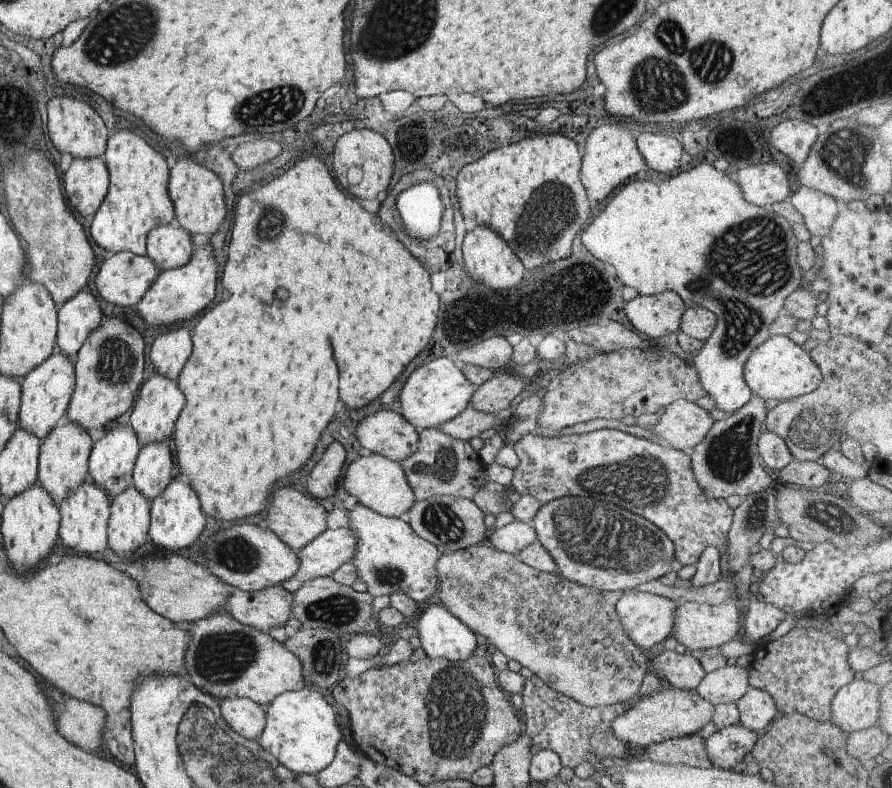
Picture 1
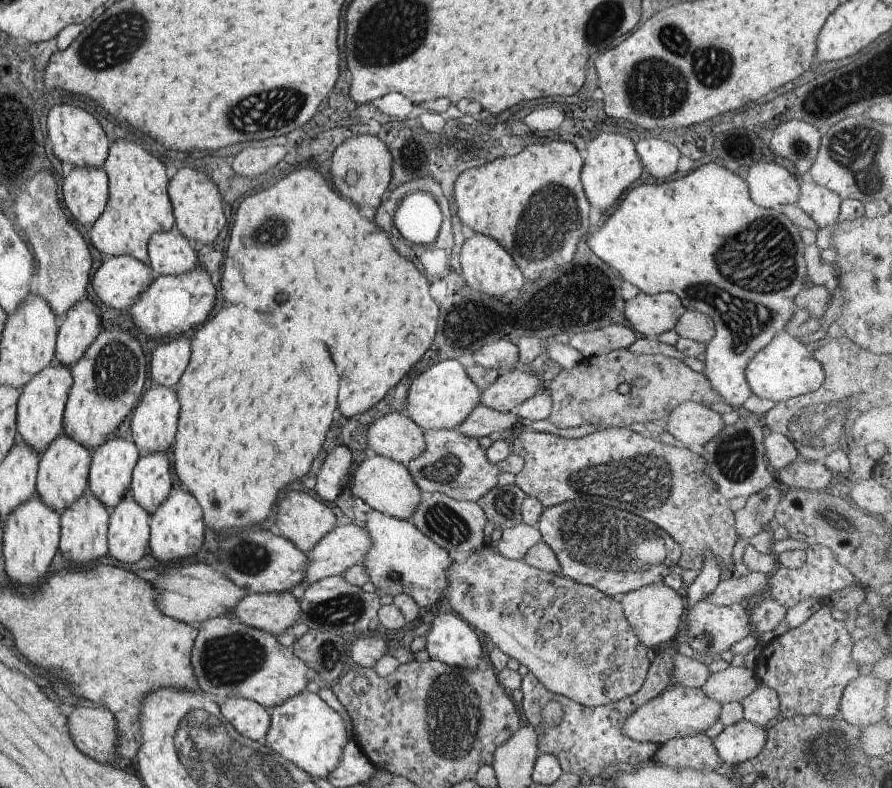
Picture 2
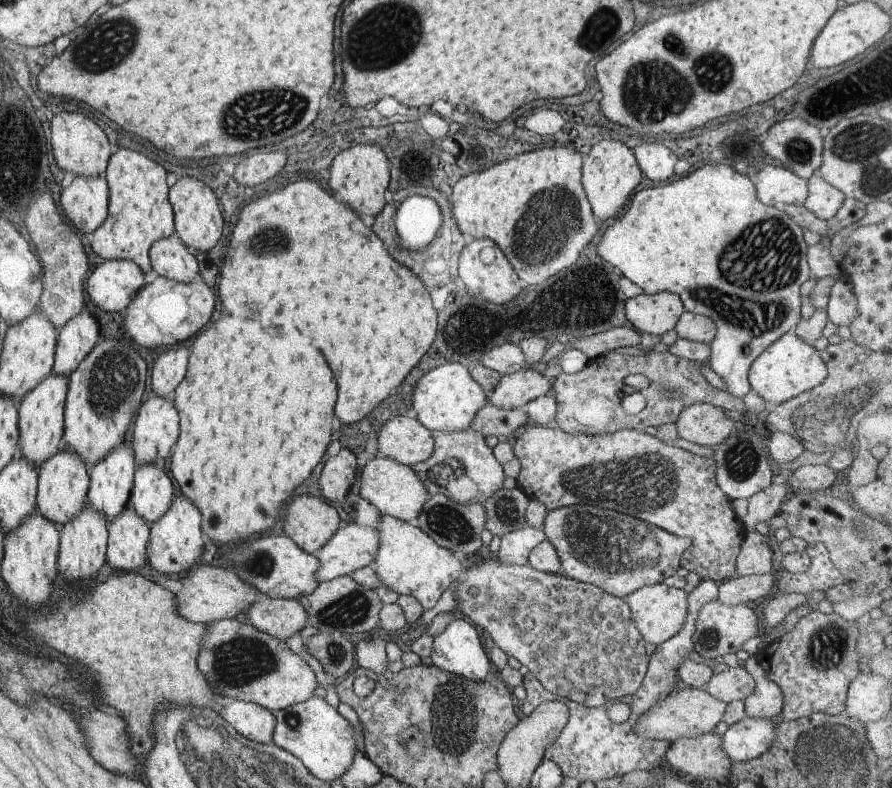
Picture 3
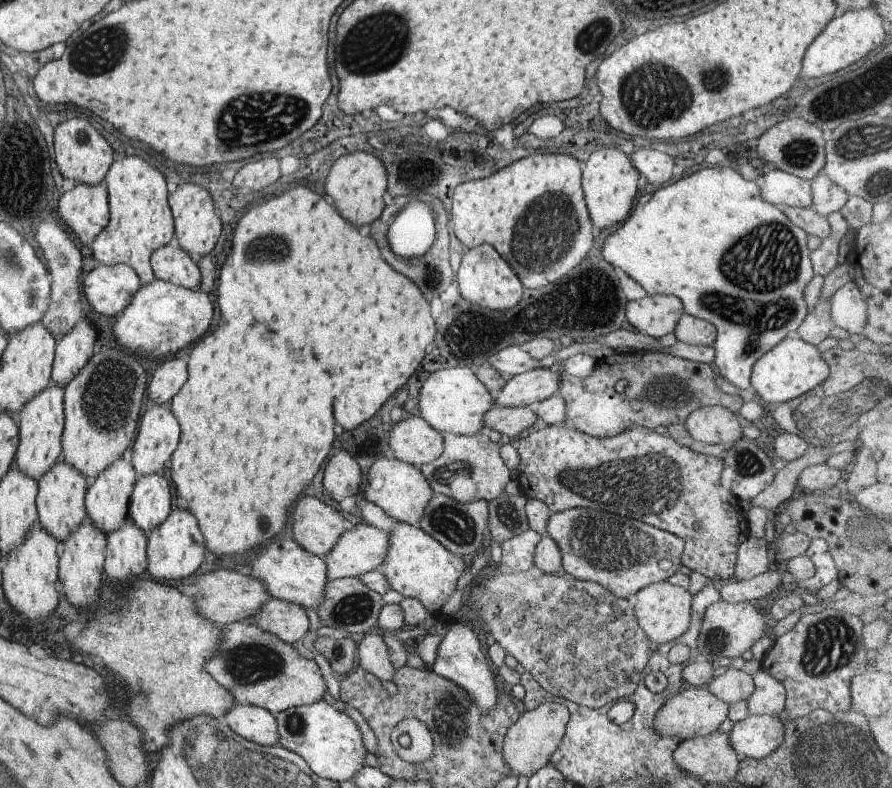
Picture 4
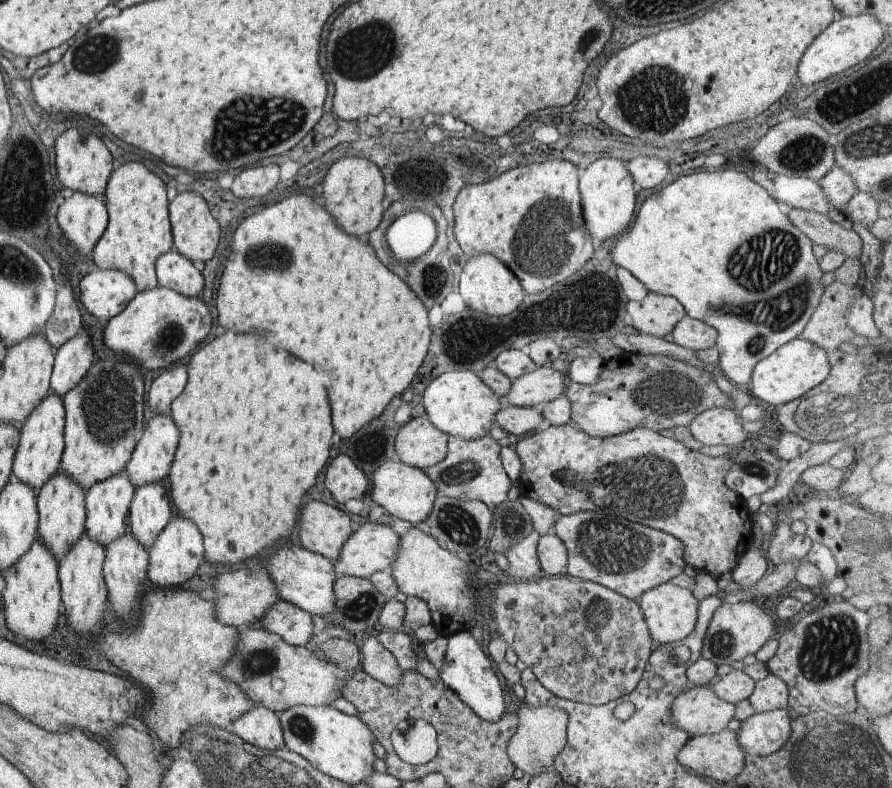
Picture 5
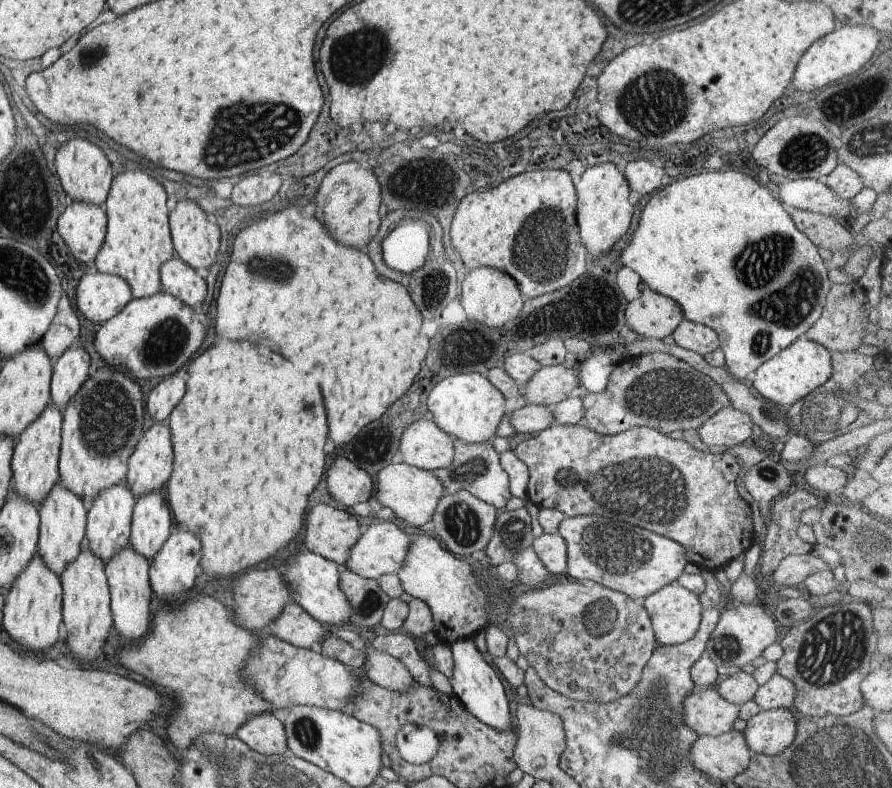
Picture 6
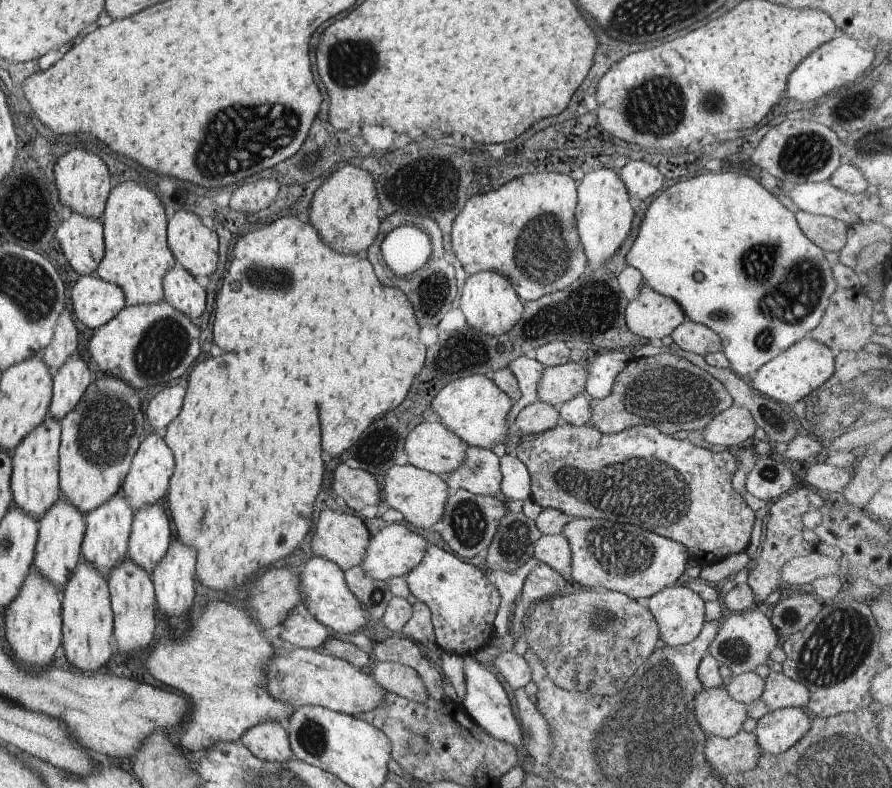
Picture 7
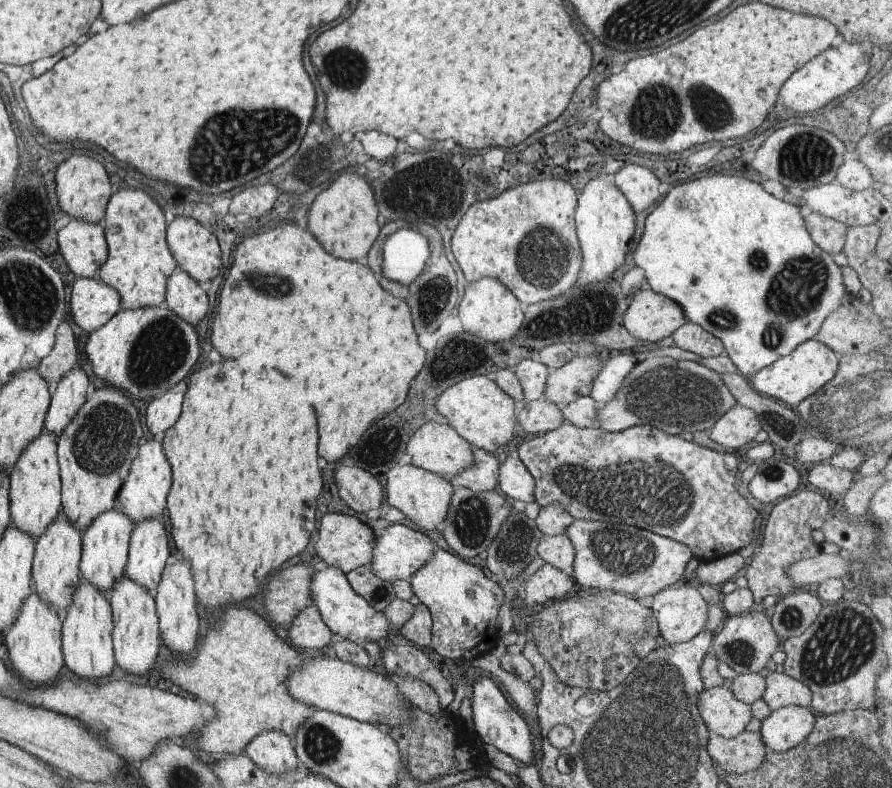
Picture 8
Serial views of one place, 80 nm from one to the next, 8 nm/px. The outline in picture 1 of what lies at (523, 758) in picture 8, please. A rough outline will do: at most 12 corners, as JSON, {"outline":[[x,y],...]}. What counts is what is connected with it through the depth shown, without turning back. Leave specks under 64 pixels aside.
{"outline":[[435,600],[414,628],[429,660],[464,661],[472,630]]}

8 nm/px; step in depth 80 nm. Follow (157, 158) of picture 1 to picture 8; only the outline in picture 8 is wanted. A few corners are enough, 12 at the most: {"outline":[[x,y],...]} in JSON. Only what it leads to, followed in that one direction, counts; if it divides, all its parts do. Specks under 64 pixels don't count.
{"outline":[[110,195],[98,278],[123,309],[158,307],[177,266],[164,212]]}

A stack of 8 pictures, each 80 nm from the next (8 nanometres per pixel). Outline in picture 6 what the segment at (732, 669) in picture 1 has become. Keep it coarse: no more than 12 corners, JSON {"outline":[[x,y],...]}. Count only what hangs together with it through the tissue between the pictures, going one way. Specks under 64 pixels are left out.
{"outline":[[740,670],[721,677],[715,686],[725,700],[739,707],[758,688],[753,677]]}

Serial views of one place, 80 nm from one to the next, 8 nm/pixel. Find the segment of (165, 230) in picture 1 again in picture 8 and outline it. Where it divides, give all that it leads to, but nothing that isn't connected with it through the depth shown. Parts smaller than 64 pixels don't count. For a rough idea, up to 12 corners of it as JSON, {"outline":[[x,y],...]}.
{"outline":[[185,272],[167,277],[166,308],[194,327],[207,296]]}

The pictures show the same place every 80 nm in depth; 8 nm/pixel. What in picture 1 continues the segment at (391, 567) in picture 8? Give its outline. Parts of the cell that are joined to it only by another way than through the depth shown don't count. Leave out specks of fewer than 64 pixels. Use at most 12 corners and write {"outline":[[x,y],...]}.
{"outline":[[325,529],[297,552],[297,572],[280,585],[288,592],[329,577],[351,561],[356,536]]}

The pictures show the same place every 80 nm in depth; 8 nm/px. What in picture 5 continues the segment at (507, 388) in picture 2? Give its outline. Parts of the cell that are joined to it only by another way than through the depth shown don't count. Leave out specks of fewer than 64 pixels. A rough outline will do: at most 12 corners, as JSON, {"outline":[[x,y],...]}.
{"outline":[[537,367],[510,383],[506,399],[536,407],[564,394],[566,376]]}

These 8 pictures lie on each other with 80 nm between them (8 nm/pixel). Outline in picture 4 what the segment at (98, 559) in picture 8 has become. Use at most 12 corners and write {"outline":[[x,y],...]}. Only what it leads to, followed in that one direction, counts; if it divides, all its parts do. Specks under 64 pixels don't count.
{"outline":[[121,457],[86,486],[86,519],[105,536],[127,520],[137,479]]}

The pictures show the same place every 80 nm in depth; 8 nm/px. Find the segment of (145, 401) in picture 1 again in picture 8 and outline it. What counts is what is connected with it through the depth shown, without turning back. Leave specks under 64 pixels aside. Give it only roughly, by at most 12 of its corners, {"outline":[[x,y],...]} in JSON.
{"outline":[[142,441],[116,496],[133,526],[160,518],[171,469]]}

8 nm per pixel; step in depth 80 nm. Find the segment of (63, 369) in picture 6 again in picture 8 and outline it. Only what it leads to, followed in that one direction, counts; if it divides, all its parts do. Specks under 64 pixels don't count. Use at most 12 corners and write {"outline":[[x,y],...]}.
{"outline":[[78,366],[59,379],[45,431],[59,436],[90,391]]}

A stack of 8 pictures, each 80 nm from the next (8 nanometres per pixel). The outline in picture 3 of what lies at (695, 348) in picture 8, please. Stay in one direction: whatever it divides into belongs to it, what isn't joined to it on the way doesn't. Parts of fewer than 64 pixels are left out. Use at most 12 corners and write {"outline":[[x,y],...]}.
{"outline":[[683,311],[679,339],[709,345],[716,335],[710,318]]}

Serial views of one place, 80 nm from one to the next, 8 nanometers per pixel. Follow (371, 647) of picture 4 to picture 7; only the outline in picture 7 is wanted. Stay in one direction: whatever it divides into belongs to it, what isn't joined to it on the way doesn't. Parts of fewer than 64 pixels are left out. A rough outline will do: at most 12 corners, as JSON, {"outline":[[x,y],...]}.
{"outline":[[375,659],[369,673],[392,694],[431,698],[412,668]]}

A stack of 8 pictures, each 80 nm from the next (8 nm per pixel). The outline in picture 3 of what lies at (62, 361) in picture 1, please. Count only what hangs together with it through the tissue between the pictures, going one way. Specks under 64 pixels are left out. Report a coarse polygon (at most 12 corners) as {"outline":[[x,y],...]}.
{"outline":[[68,377],[18,402],[19,452],[39,470],[62,449]]}

